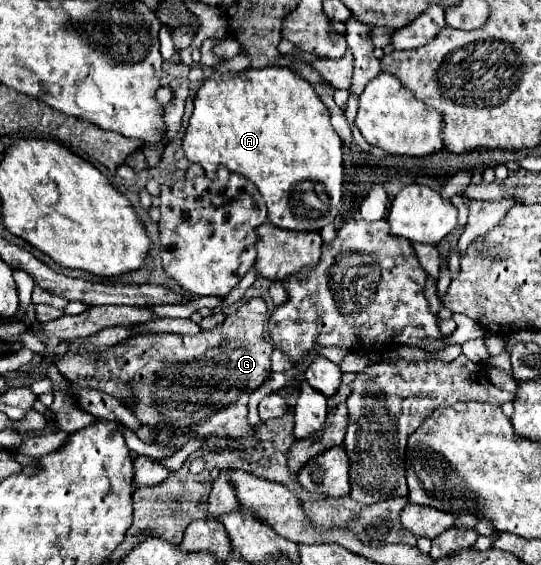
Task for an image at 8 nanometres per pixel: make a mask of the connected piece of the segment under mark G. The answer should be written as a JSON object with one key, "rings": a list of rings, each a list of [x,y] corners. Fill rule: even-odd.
{"rings":[[[250,298],[230,314],[222,326],[202,330],[196,336],[180,336],[186,340],[180,342],[180,376],[156,380],[156,388],[150,390],[134,386],[132,376],[114,376],[114,362],[66,362],[60,372],[74,386],[100,390],[124,402],[136,402],[132,412],[140,424],[150,426],[156,444],[180,450],[192,438],[220,436],[238,440],[246,448],[256,448],[260,440],[254,426],[248,424],[248,398],[270,376],[270,356],[274,346],[262,336],[266,318],[266,302],[262,298]]]}

